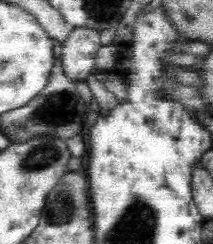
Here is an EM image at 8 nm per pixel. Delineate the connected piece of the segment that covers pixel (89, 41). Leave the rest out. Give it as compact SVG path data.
M90 28L71 29L62 45L60 55L64 74L76 82L86 82L86 78L96 72L95 58L101 47L99 32Z

